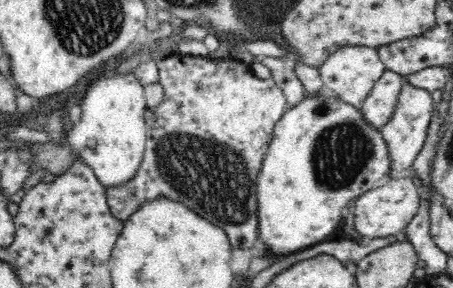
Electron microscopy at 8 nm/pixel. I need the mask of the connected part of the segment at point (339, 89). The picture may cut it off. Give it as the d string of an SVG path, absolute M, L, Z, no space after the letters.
M366 46L342 47L339 51L332 53L318 69L324 89L358 110L361 110L362 101L370 94L374 84L378 82L384 71L387 71L377 50Z

